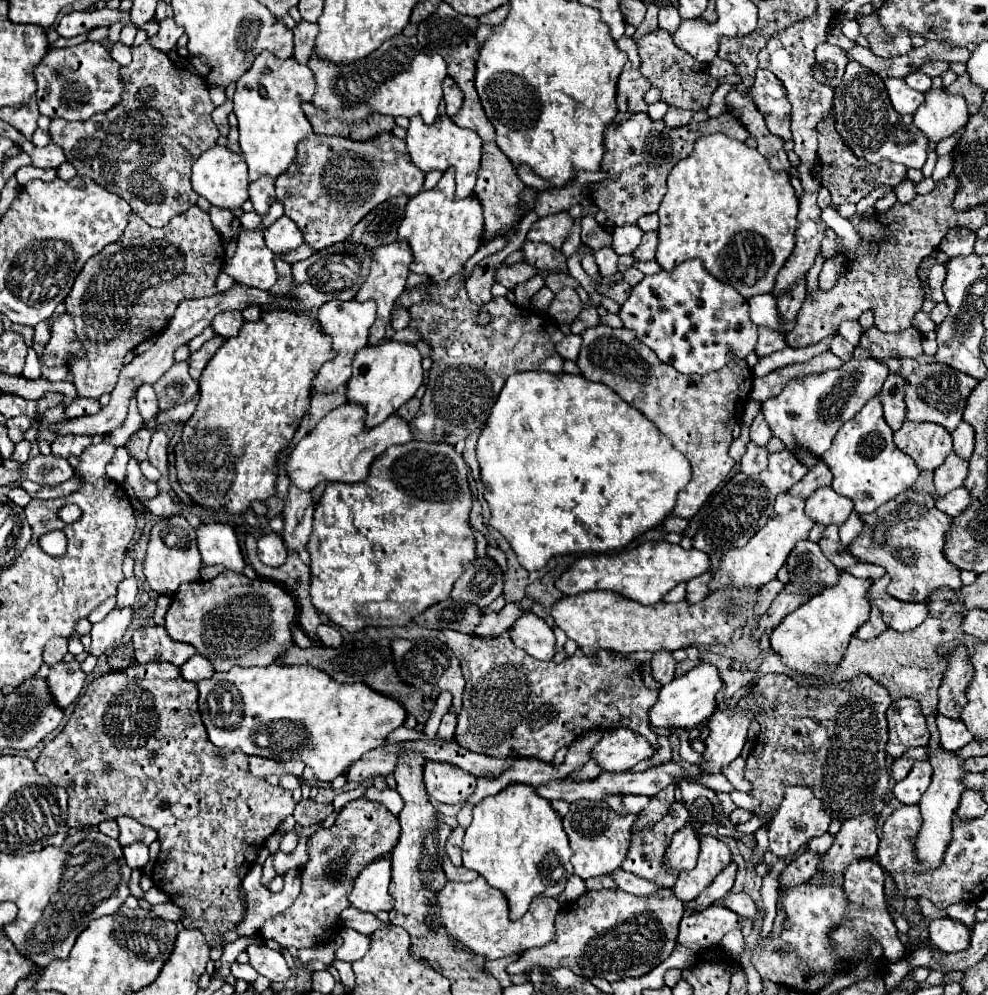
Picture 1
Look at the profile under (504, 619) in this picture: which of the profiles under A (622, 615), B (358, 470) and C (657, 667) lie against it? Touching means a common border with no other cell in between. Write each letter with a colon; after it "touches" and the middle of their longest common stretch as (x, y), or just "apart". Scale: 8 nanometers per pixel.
A: apart
B: apart
C: apart

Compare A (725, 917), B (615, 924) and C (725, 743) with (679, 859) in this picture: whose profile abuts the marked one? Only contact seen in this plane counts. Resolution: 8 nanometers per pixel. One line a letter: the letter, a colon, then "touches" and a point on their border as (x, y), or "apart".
A: apart
B: apart
C: apart

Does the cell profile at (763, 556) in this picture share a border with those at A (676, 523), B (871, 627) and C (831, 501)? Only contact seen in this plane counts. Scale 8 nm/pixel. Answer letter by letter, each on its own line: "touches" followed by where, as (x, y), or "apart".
A: apart
B: apart
C: touches (807, 514)

